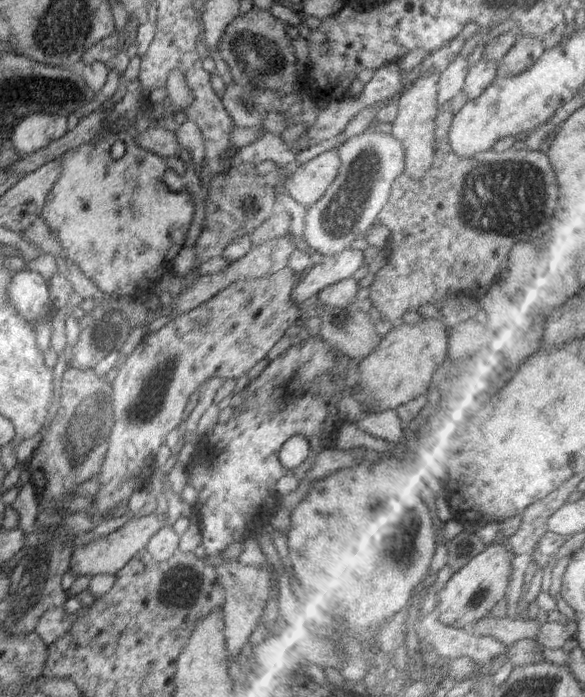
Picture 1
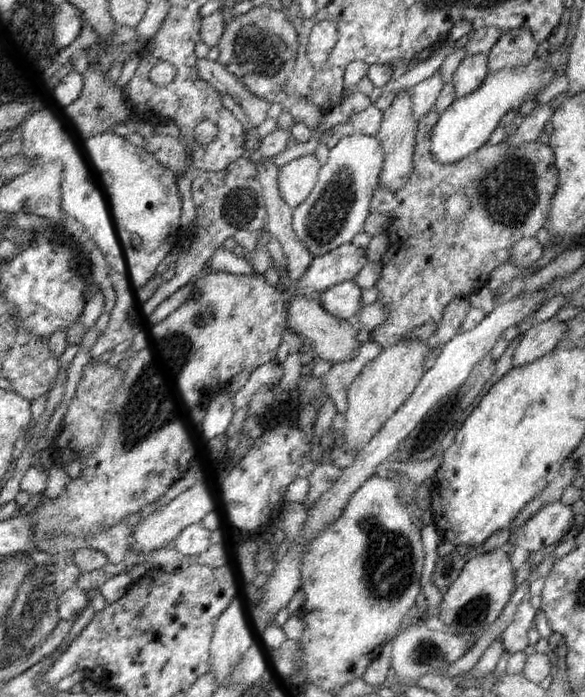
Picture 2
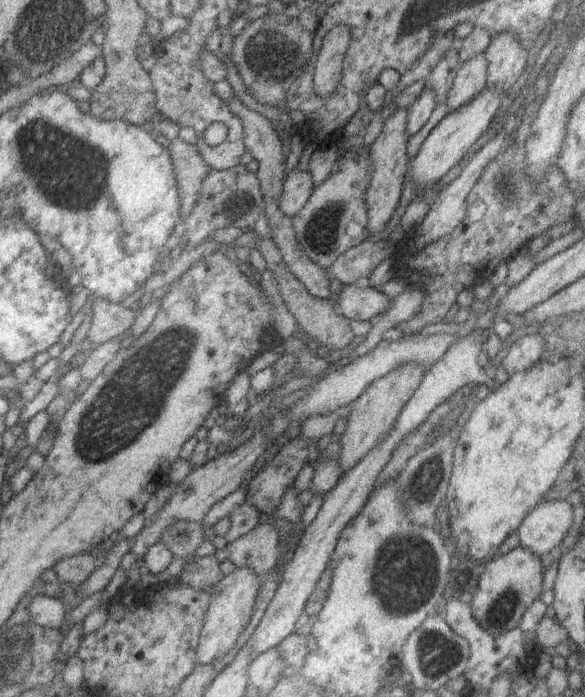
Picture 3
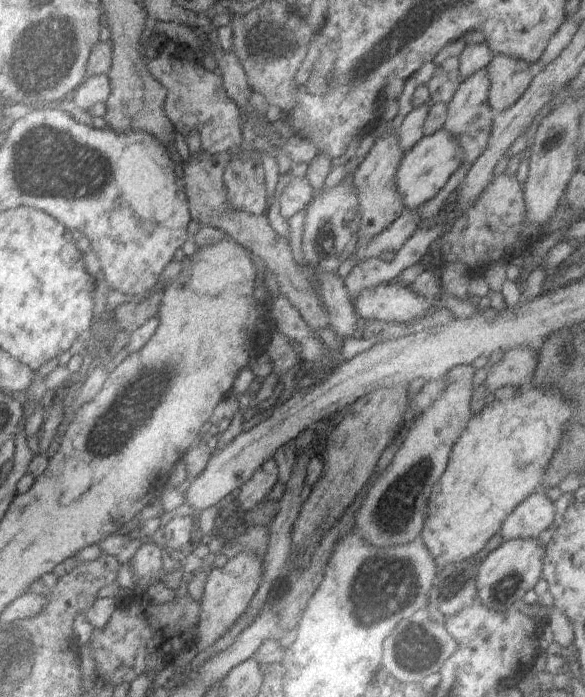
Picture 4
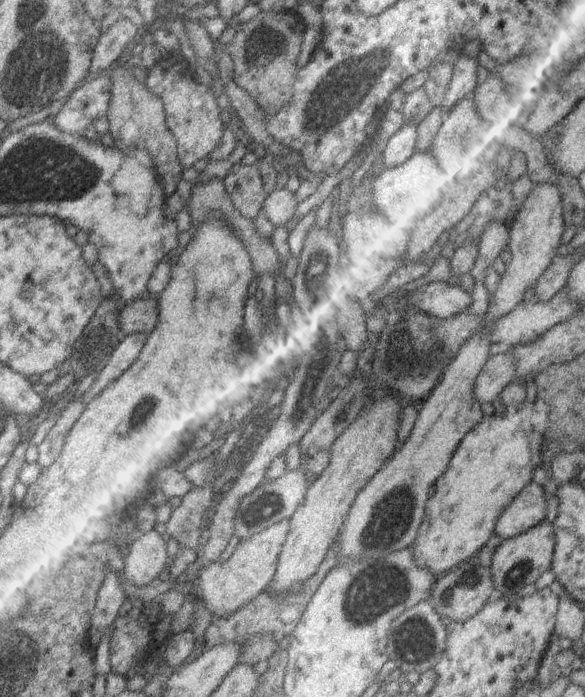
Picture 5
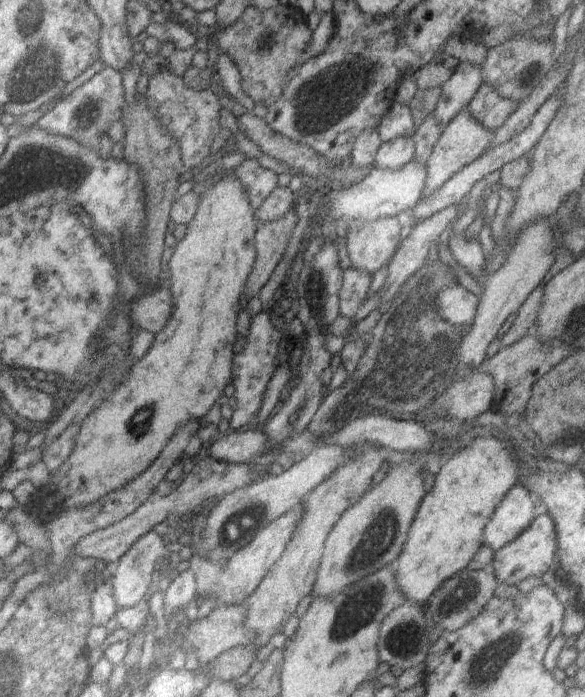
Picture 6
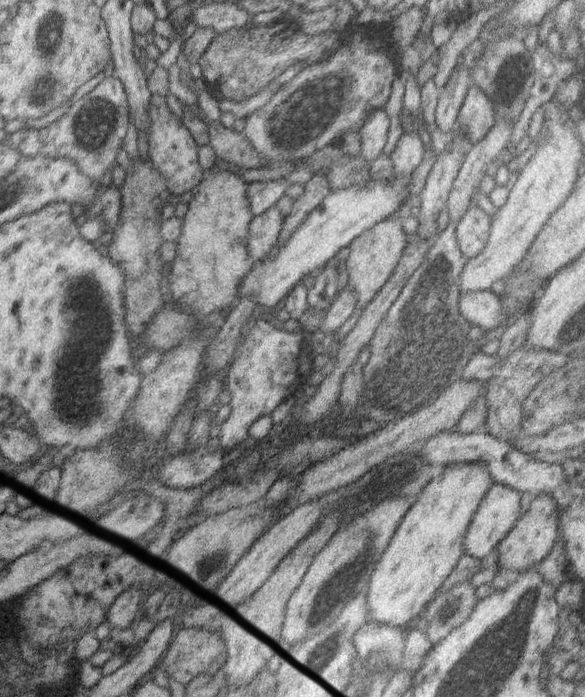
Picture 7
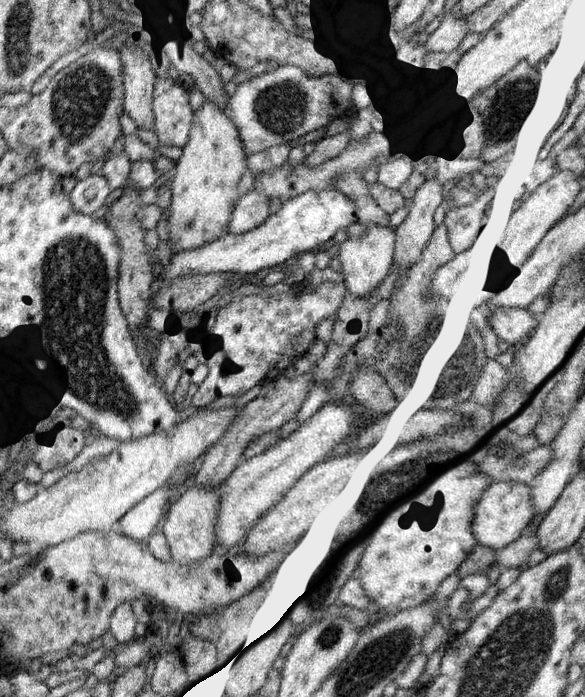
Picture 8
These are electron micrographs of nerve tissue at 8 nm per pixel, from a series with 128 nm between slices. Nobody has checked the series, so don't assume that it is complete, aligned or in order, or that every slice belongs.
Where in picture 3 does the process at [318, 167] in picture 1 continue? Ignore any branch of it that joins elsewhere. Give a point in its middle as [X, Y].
[298, 187]

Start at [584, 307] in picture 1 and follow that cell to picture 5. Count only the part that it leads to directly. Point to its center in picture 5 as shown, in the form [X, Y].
[500, 370]

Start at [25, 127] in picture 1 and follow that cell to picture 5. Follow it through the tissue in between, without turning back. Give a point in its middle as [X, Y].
[116, 198]

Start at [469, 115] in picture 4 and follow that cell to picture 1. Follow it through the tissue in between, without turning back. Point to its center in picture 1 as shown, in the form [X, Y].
[480, 77]

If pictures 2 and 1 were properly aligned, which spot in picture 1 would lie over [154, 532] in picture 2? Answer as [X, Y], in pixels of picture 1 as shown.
[122, 547]

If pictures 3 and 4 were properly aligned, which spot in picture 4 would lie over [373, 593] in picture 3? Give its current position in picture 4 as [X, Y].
[359, 597]

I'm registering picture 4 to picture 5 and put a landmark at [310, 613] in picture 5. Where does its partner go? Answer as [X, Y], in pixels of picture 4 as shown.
[305, 618]

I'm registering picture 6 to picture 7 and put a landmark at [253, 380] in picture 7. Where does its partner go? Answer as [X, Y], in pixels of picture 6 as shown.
[250, 367]

